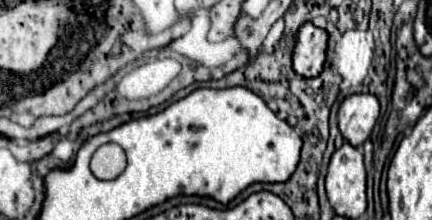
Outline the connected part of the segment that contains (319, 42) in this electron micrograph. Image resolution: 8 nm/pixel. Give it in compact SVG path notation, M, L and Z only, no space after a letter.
M311 22L303 24L293 50L293 70L305 78L319 76L325 64L325 50L327 32L313 26Z

